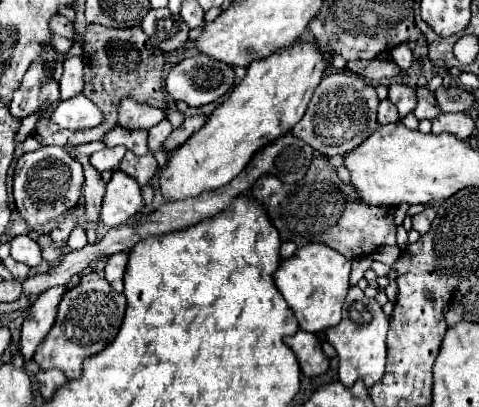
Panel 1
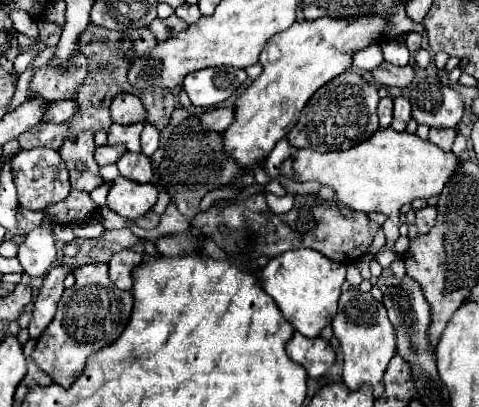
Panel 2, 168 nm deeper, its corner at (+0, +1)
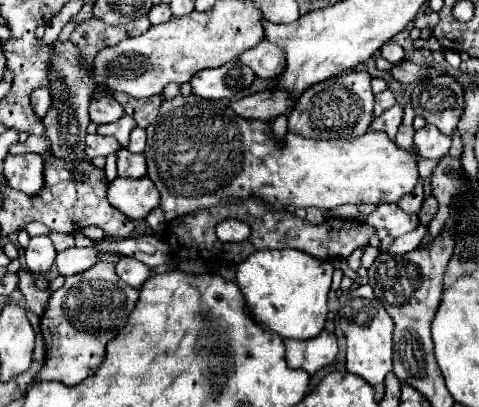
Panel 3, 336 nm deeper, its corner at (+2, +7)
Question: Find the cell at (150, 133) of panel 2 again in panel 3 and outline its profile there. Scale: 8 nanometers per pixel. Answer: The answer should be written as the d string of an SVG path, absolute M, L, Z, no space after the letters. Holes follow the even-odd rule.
M140 127L132 129L132 133L130 133L130 143L128 143L126 149L128 149L130 153L142 153L142 151L144 151L144 145L146 145L146 131L140 129Z

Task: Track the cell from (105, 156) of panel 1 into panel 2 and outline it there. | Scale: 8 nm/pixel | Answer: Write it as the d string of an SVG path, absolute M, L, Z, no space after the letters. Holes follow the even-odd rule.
M104 145L104 147L96 147L94 159L100 167L104 167L110 163L116 163L124 153L126 153L126 147L122 147L122 145Z

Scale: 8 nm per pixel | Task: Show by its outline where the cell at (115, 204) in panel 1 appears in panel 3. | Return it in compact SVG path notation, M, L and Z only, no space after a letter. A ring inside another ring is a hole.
M116 177L108 187L108 201L128 219L146 219L148 213L160 205L160 193L148 177Z

